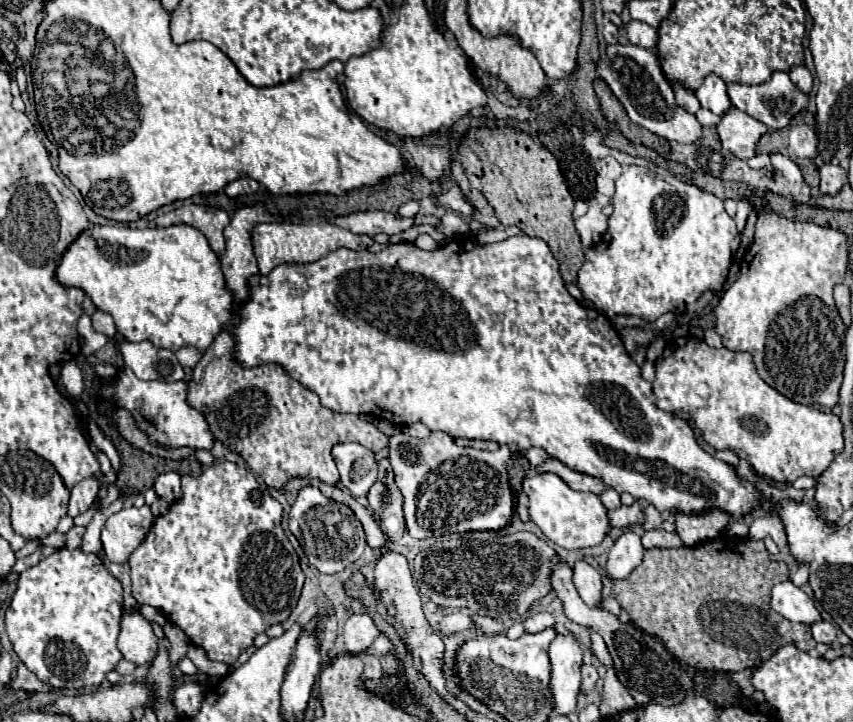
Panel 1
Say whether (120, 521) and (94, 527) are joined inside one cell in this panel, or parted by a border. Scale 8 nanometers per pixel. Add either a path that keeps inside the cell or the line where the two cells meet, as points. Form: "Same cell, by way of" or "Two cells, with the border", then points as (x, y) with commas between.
Two cells, with the border (102, 553), (101, 530), (103, 530), (107, 518), (111, 514), (122, 510), (126, 505)

